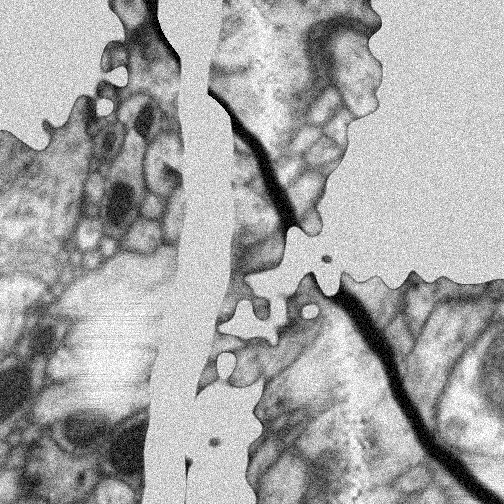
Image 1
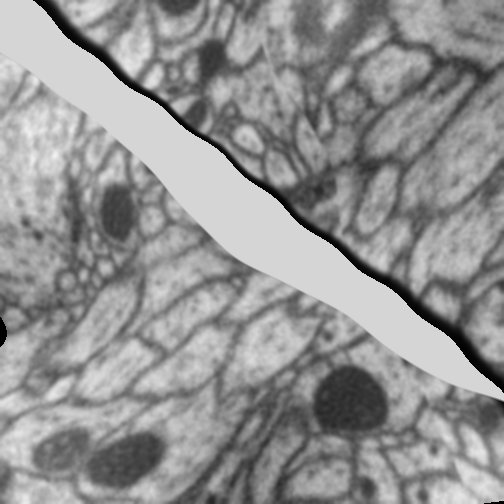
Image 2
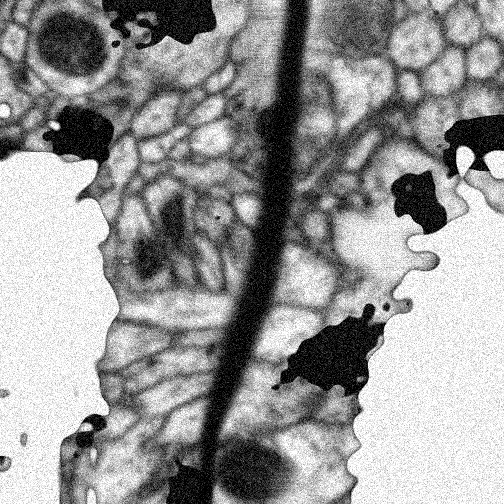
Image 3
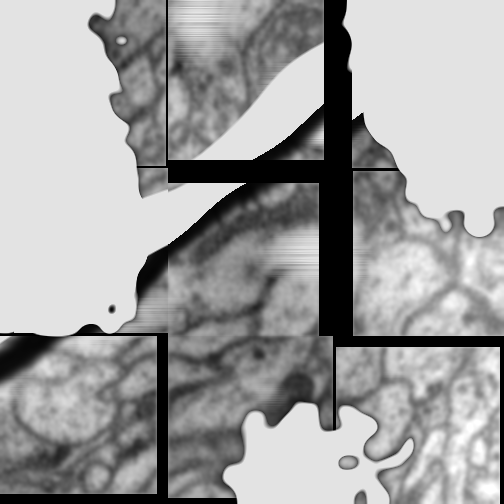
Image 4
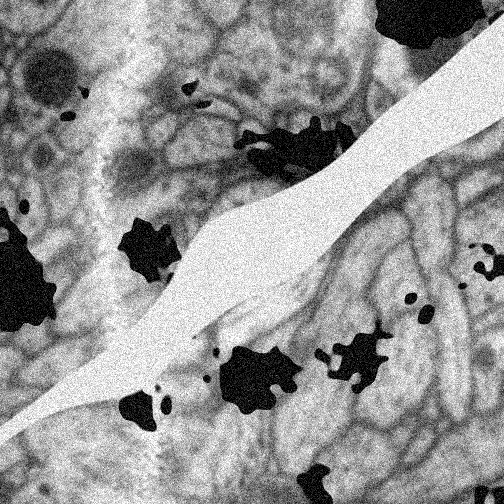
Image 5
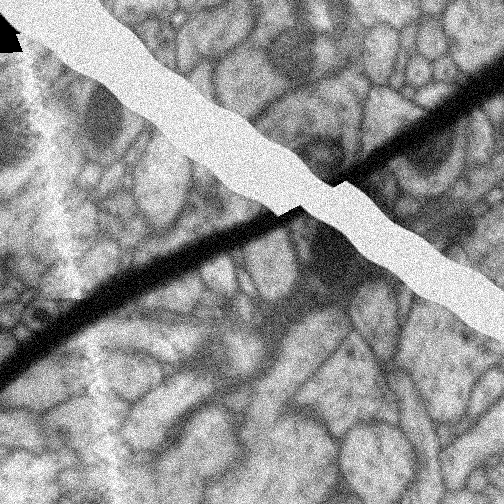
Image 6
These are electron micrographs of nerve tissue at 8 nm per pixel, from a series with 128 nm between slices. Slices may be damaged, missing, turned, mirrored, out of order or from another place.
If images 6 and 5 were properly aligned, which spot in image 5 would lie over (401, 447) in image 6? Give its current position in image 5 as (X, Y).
(431, 347)

